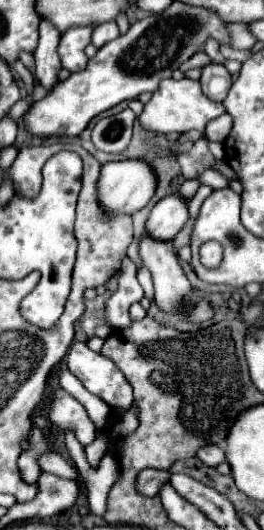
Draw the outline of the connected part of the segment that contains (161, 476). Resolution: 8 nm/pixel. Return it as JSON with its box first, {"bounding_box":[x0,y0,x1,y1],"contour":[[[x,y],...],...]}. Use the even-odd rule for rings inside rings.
{"bounding_box":[136,468,170,496],"contour":[[[146,468],[142,472],[138,472],[136,476],[136,490],[142,496],[154,496],[158,492],[158,488],[168,482],[170,472],[166,470],[154,470],[154,468]]]}

